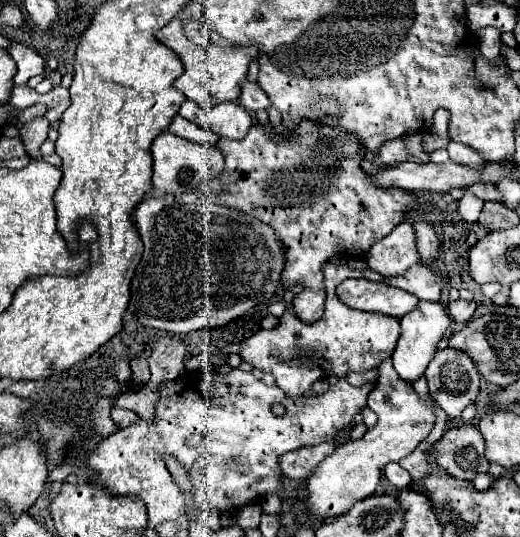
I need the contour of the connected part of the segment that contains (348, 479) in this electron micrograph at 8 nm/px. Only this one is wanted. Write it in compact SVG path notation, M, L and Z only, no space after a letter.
M391 357L380 364L380 378L378 384L368 396L368 408L378 414L376 426L368 429L366 434L356 444L344 444L334 450L332 456L322 460L314 474L308 478L308 490L306 500L312 514L320 518L340 516L352 508L354 502L364 500L370 496L378 482L382 468L388 462L400 462L404 456L408 456L426 436L430 434L436 416L432 412L434 400L420 400L414 392L414 388L408 382L402 382L397 372L392 368Z

